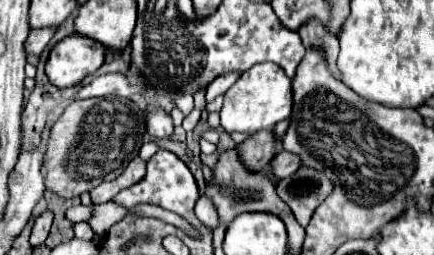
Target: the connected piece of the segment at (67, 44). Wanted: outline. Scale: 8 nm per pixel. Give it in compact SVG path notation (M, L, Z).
M73 33L51 49L45 73L57 87L71 87L95 73L103 65L105 53L107 47L99 41Z

